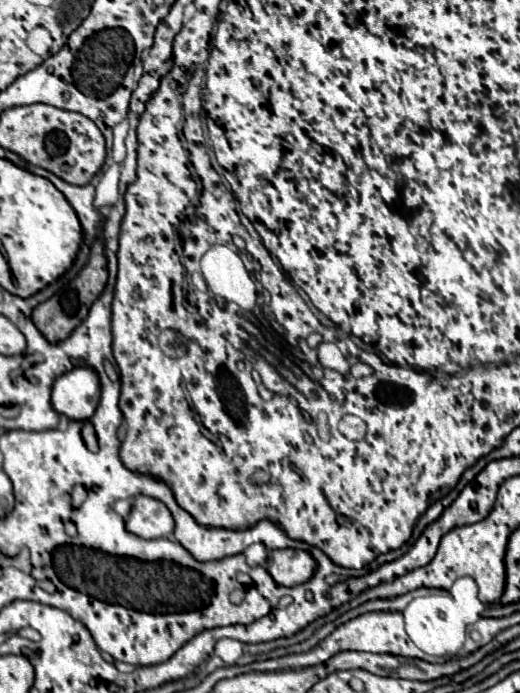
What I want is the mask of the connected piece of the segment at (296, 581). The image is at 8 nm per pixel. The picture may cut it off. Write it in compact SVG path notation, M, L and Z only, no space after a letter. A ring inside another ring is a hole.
M274 549L268 557L268 573L278 585L294 587L306 583L314 573L314 559L302 549Z

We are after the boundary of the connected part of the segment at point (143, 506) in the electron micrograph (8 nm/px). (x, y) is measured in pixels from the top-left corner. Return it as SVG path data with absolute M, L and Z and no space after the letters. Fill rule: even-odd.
M138 495L126 517L126 529L142 539L160 539L172 535L174 521L162 501Z

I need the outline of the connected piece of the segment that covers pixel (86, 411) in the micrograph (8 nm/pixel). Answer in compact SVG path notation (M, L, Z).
M76 367L54 381L52 407L70 421L86 421L94 415L100 399L100 379L90 367Z

